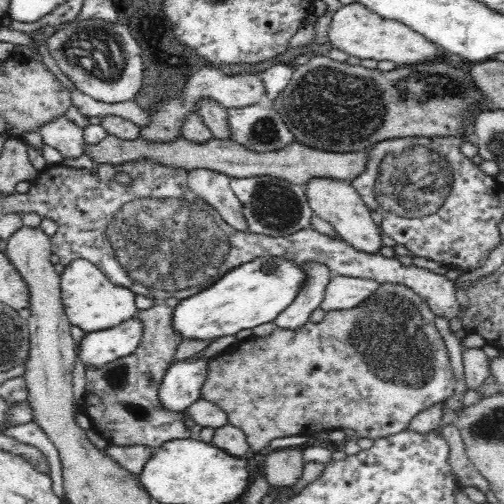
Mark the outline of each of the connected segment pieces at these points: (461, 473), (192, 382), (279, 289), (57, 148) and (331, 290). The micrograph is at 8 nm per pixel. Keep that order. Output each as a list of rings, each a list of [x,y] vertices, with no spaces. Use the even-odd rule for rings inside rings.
[[[454,423],[447,425],[442,430],[442,434],[449,446],[448,462],[458,482],[461,482],[465,487],[476,487],[476,489],[480,489],[480,491],[486,494],[491,486],[470,462],[462,435],[458,428],[456,428],[456,425]]]
[[[216,353],[212,356],[192,356],[189,358],[178,359],[170,365],[170,368],[164,375],[162,386],[160,386],[159,399],[161,405],[166,410],[175,410],[180,412],[191,407],[197,400],[202,399],[202,388],[206,384],[206,379],[209,373],[209,362],[220,356]]]
[[[264,256],[229,270],[210,288],[180,301],[174,309],[175,331],[183,338],[212,340],[275,322],[276,317],[293,303],[307,281],[303,264],[288,261],[286,257]]]
[[[66,114],[45,123],[37,132],[54,157],[78,158],[85,154],[83,129],[74,125]]]
[[[333,274],[319,308],[324,311],[324,314],[354,308],[370,294],[374,294],[378,286],[380,283],[374,280]]]

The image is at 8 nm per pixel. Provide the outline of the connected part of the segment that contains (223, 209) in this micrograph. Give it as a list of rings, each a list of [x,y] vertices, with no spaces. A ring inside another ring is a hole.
[[[197,168],[187,174],[188,187],[194,194],[212,205],[230,226],[248,231],[248,223],[242,215],[242,205],[232,191],[230,177],[205,168]]]

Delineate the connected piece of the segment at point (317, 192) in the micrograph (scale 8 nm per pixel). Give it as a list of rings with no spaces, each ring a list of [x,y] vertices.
[[[328,178],[311,179],[304,185],[308,204],[312,207],[314,214],[327,220],[338,236],[346,243],[358,249],[358,251],[379,254],[379,249],[383,248],[380,239],[380,229],[370,217],[370,209],[362,200],[358,191],[352,187],[350,182],[333,180]]]

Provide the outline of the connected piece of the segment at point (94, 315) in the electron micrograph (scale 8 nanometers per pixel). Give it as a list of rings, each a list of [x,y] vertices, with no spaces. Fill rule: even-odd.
[[[78,259],[67,265],[61,273],[61,299],[71,325],[85,333],[114,328],[137,314],[135,294],[128,288],[114,285],[110,279],[88,260]]]

